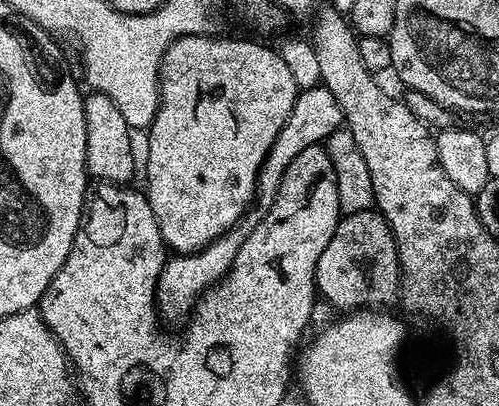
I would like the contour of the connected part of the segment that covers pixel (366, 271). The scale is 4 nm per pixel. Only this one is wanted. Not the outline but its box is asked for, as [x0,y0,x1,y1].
[315,209,401,311]

